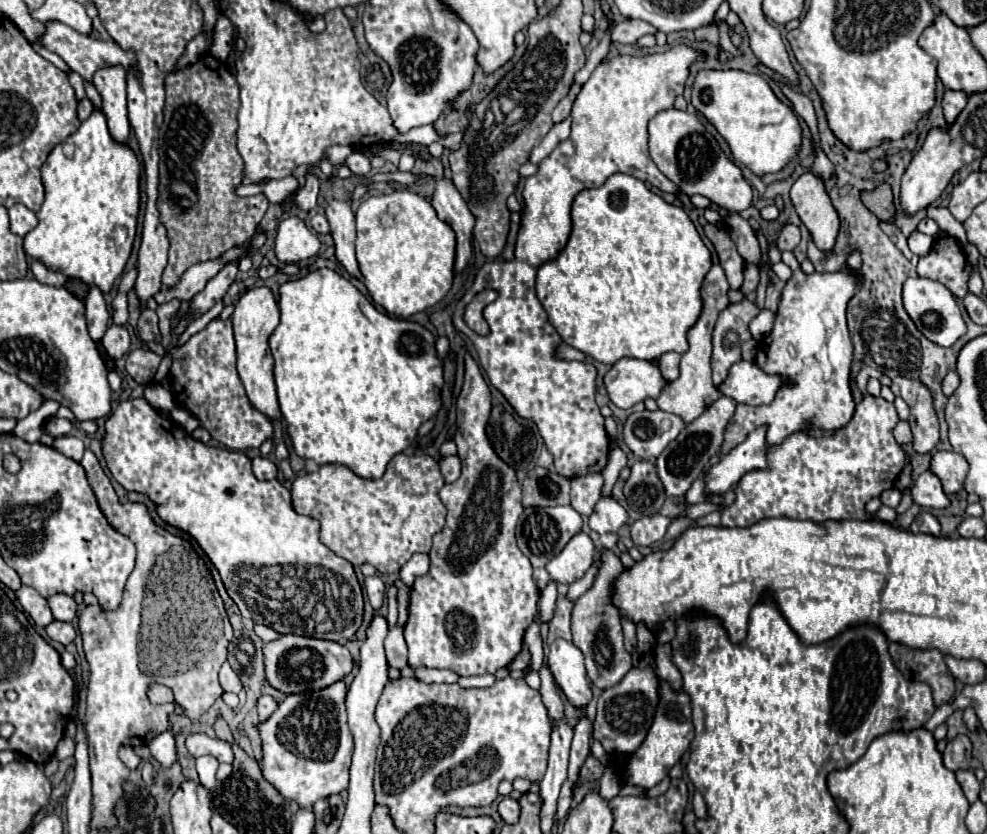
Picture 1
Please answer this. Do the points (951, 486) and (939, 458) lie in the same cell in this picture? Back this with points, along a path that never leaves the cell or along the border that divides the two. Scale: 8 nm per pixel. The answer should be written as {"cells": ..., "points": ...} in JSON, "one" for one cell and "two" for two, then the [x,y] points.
{"cells":"one","points":[[946,473]]}

